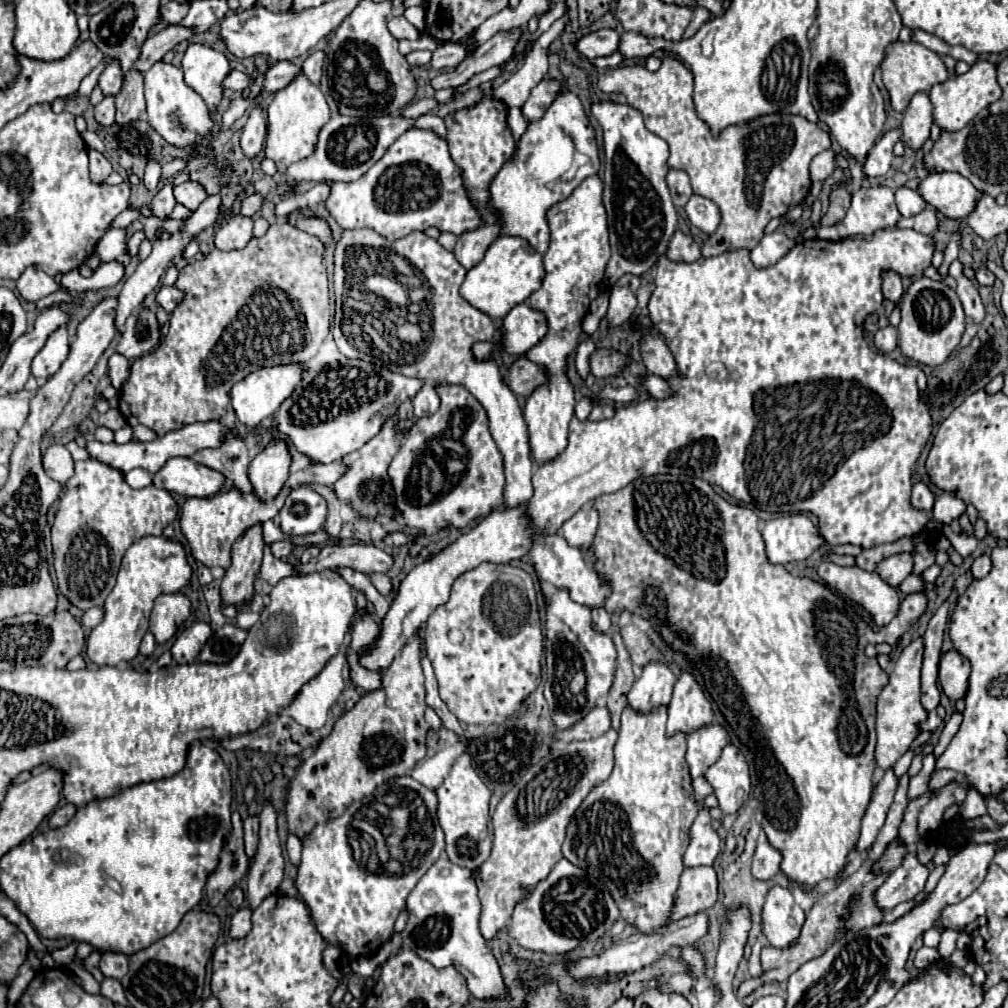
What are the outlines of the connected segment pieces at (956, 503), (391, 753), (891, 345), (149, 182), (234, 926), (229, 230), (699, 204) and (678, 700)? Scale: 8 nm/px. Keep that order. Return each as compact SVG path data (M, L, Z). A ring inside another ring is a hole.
M941 492L931 510L931 518L937 524L949 524L963 512L965 512L965 502L961 498L957 498L953 492Z
M413 636L383 672L381 688L363 694L361 700L337 720L331 736L325 738L313 756L301 764L287 794L289 832L303 838L311 826L337 818L351 802L371 794L379 782L407 774L425 758L429 726L423 718L427 708L425 676L421 668L423 656L425 644L419 636Z
M893 326L881 328L875 332L875 348L883 354L889 354L897 348L897 330Z
M149 162L147 170L145 170L145 178L143 178L145 186L149 192L155 192L159 182L161 182L161 166L157 162Z
M241 908L233 914L231 926L229 926L229 938L231 940L241 940L251 932L251 910Z
M241 214L233 216L225 224L221 224L215 232L215 246L223 252L229 250L241 250L247 246L251 240L251 230L253 230L253 220L243 218Z
M693 194L689 198L689 202L685 204L685 212L687 212L691 224L697 226L705 234L715 232L715 228L719 226L719 220L721 220L719 208L711 200L707 200L699 194Z
M683 672L673 688L673 698L669 702L669 720L667 732L685 732L697 730L713 722L713 708L707 700L705 690L695 680L691 672Z

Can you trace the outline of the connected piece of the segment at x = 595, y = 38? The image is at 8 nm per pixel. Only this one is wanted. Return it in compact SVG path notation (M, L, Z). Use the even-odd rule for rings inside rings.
M597 30L589 36L583 36L577 42L577 50L591 60L597 56L615 54L619 50L619 42L621 42L621 36L617 30Z

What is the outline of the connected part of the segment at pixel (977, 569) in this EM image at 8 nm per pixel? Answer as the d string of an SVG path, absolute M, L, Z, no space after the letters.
M979 556L979 558L975 558L975 562L973 562L973 566L971 566L971 572L973 572L973 578L975 578L975 580L985 578L985 576L991 572L991 560L989 560L989 556Z

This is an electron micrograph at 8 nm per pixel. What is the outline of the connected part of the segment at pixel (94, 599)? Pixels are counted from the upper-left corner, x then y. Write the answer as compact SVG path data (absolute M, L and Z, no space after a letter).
M95 458L75 462L75 474L67 480L65 490L61 492L55 522L51 526L53 564L55 564L55 574L57 574L57 584L61 594L79 610L101 606L115 586L115 574L119 570L121 558L127 552L127 548L141 536L161 536L163 528L169 522L173 522L175 516L177 516L177 504L167 490L155 486L135 490L125 482L123 472Z

